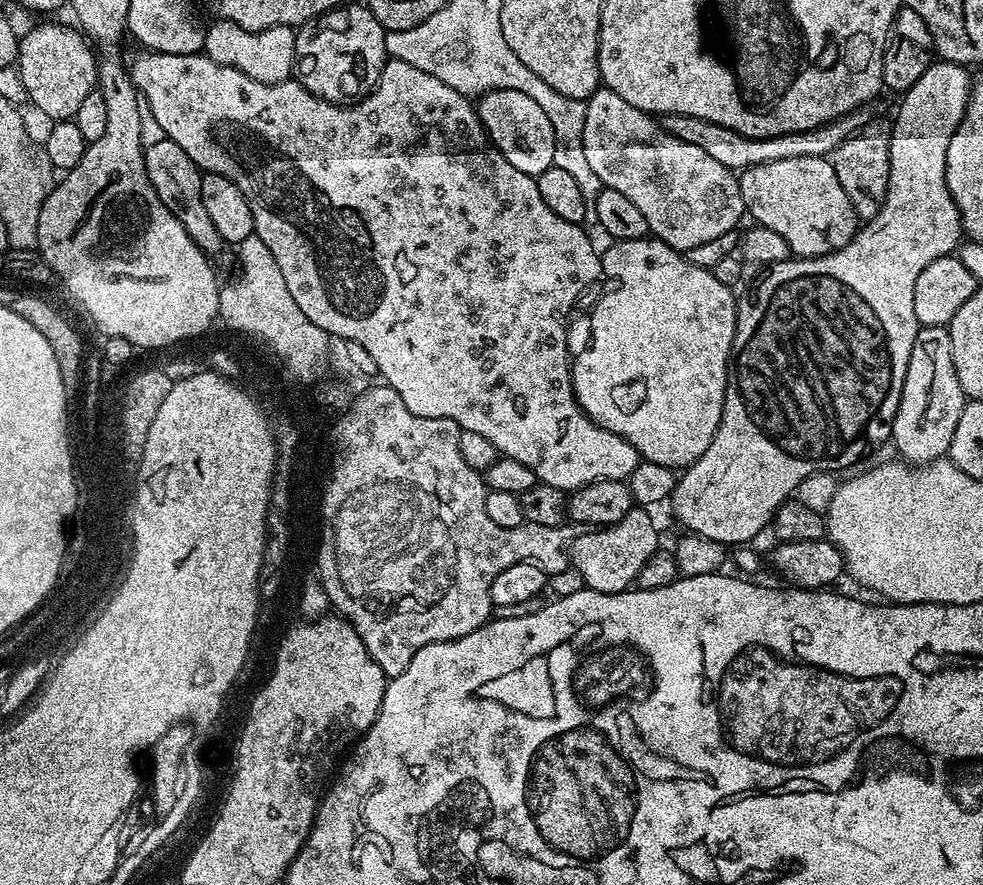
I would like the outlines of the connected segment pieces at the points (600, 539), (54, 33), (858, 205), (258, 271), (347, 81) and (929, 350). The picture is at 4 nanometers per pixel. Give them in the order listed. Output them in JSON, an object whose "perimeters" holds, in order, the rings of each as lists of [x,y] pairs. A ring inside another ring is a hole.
{"perimeters":[[[[633,506],[618,522],[584,530],[581,536],[571,537],[568,558],[571,571],[577,572],[584,581],[583,587],[602,594],[629,591],[636,584],[638,574],[646,562],[662,546],[660,532],[652,521],[651,511]]],[[[71,23],[68,24],[36,24],[28,33],[23,33],[20,36],[20,49],[16,55],[15,67],[18,69],[21,76],[22,84],[25,87],[25,94],[27,96],[27,103],[33,104],[38,111],[44,116],[49,116],[49,121],[55,122],[57,120],[70,120],[75,117],[78,106],[82,106],[82,101],[86,99],[86,94],[97,91],[98,88],[98,56],[94,51],[93,45],[85,38],[84,34],[80,32],[77,27]]],[[[869,119],[855,136],[850,136],[832,151],[830,157],[838,183],[846,190],[846,198],[855,210],[857,219],[867,222],[881,209],[889,184],[889,144],[892,137],[892,120]]],[[[251,236],[242,241],[235,249],[236,256],[240,259],[240,270],[236,280],[230,284],[225,283],[219,294],[217,319],[225,324],[225,329],[238,328],[246,336],[249,332],[258,332],[259,341],[262,337],[274,330],[276,322],[293,320],[303,322],[308,328],[312,323],[306,314],[302,314],[298,304],[291,297],[290,290],[284,279],[282,270],[278,270],[278,262],[274,262],[274,254],[262,242],[262,238]]],[[[363,3],[351,4],[331,8],[307,24],[299,25],[296,34],[295,79],[310,94],[331,104],[345,105],[369,96],[380,80],[388,56],[385,30],[378,26],[378,18]]],[[[921,327],[914,338],[914,350],[910,350],[898,410],[892,420],[891,443],[896,443],[897,450],[905,456],[901,457],[912,466],[947,457],[954,426],[958,426],[958,418],[962,418],[965,403],[966,397],[954,370],[947,327]]]]}

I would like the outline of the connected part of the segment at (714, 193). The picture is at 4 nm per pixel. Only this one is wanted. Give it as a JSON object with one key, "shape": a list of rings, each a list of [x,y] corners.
{"shape":[[[601,86],[586,101],[582,146],[586,150],[586,162],[590,162],[590,170],[598,174],[601,185],[610,190],[619,190],[629,202],[634,202],[634,206],[638,206],[638,211],[646,218],[649,233],[681,254],[733,231],[737,227],[735,224],[745,219],[737,173],[722,166],[722,162],[715,158],[710,158],[710,154],[705,154],[699,146],[690,146],[690,142],[674,138],[674,134],[667,132],[655,115],[638,110],[638,106],[630,106],[630,102],[618,98],[614,90]]]}

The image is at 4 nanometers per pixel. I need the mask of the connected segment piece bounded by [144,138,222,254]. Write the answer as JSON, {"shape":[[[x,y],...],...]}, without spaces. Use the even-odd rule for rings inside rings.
{"shape":[[[167,138],[148,144],[144,149],[144,161],[150,186],[154,186],[158,198],[162,198],[162,206],[186,226],[186,234],[190,234],[201,250],[215,254],[222,248],[222,241],[206,214],[206,206],[202,206],[202,169],[193,162],[190,154],[186,154],[186,150],[182,150],[182,146],[178,146],[178,142]]]}

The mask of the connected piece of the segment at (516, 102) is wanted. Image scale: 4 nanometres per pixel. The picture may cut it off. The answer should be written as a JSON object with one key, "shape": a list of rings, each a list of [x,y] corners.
{"shape":[[[490,90],[479,97],[478,111],[484,129],[488,131],[488,139],[506,158],[506,162],[510,162],[510,166],[534,177],[553,167],[556,145],[554,126],[534,98],[522,94],[522,90]]]}

